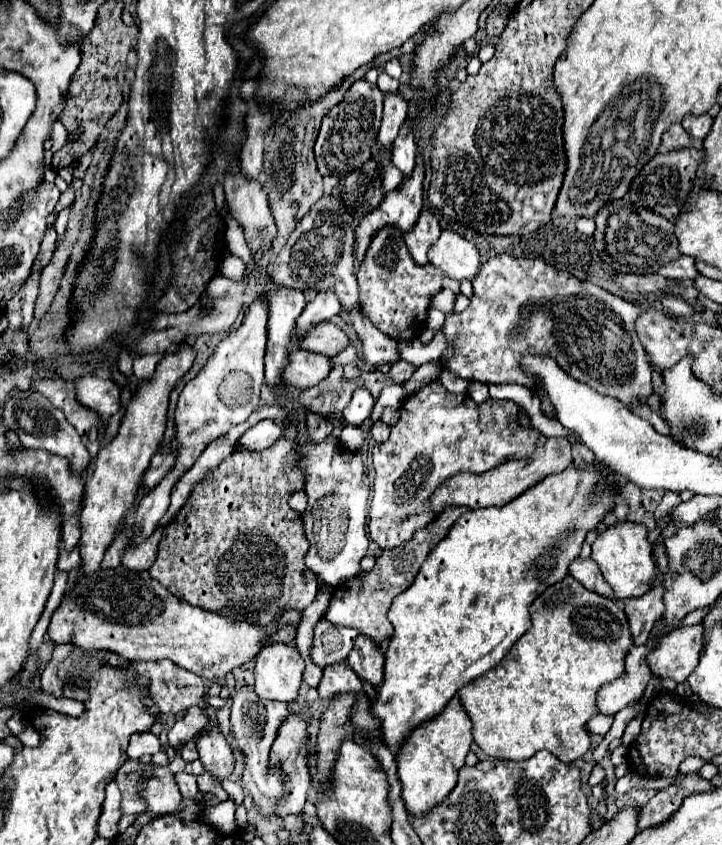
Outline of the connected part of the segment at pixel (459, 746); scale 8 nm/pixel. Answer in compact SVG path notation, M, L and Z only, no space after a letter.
M454 697L446 705L440 717L434 717L432 721L410 733L402 749L396 753L398 777L402 781L402 799L410 813L422 815L430 811L454 789L458 779L458 769L464 765L464 757L470 751L472 743L474 743L472 721L466 709L462 709L458 697Z

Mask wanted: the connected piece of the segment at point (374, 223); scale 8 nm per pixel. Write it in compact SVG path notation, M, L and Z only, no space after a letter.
M420 155L416 157L416 167L414 167L414 173L410 177L404 179L402 187L398 191L392 191L392 193L386 193L386 199L384 203L374 209L370 215L366 215L362 219L362 223L358 225L356 229L356 245L354 245L354 257L362 263L362 257L366 255L366 249L370 245L370 237L374 237L374 233L378 233L378 229L384 229L384 225L394 225L398 229L402 229L402 233L408 233L418 217L420 217L420 211L422 211L422 179L424 179L424 163L420 159Z

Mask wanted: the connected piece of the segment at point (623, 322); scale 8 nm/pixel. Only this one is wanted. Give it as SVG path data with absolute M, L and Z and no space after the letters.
M498 255L482 265L480 275L472 283L474 283L474 297L470 307L462 313L446 315L446 321L442 325L442 333L448 343L448 347L442 353L444 369L456 373L466 381L482 381L488 385L520 383L524 387L536 389L542 401L542 413L548 417L554 417L554 405L550 405L550 399L546 397L540 379L522 369L520 361L526 355L554 357L556 363L572 379L590 385L600 395L610 395L618 399L626 407L640 407L652 395L652 365L636 333L636 319L642 315L640 307L600 289L594 283L580 281L566 271L558 271L554 265L548 265L542 259L530 259L530 257Z

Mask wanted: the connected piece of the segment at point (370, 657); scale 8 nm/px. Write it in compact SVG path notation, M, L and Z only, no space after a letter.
M358 635L354 649L348 655L350 667L356 671L358 677L364 677L370 685L378 685L382 681L382 667L384 667L384 651L380 645L374 645L370 637Z

